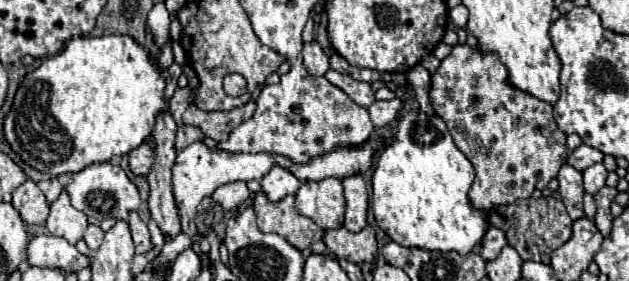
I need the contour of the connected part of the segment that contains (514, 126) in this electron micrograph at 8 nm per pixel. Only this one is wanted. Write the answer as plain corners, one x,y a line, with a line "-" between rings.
456,44
432,74
428,94
432,110
446,122
458,150
476,170
468,198
472,208
480,208
486,216
496,204
514,204
520,198
530,198
536,190
536,178
540,184
540,172
548,184
570,154
566,134
554,122
552,106
514,88
496,52

